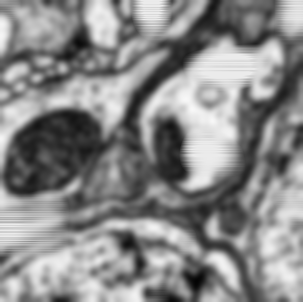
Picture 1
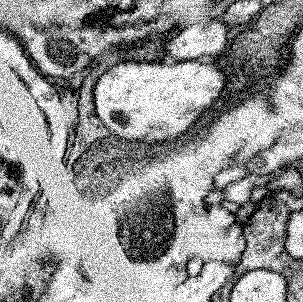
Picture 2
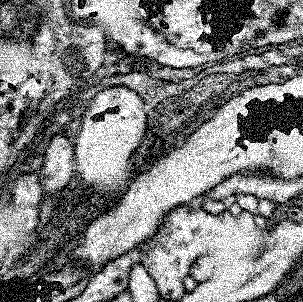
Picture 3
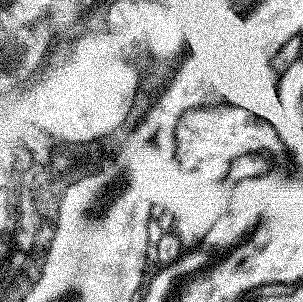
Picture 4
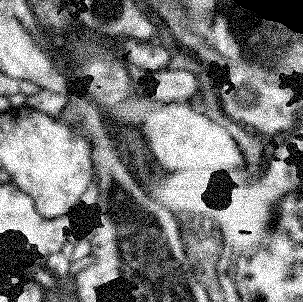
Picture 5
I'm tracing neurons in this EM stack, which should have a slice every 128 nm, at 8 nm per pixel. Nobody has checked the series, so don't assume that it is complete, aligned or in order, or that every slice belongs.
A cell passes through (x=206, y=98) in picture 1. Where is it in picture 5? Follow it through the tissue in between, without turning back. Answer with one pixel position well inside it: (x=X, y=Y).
(x=189, y=140)

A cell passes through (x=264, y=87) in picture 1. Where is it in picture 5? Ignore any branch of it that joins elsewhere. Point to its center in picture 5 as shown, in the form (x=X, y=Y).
(x=168, y=86)

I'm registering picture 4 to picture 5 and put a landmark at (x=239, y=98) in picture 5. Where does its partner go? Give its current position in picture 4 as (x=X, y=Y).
(x=17, y=54)

